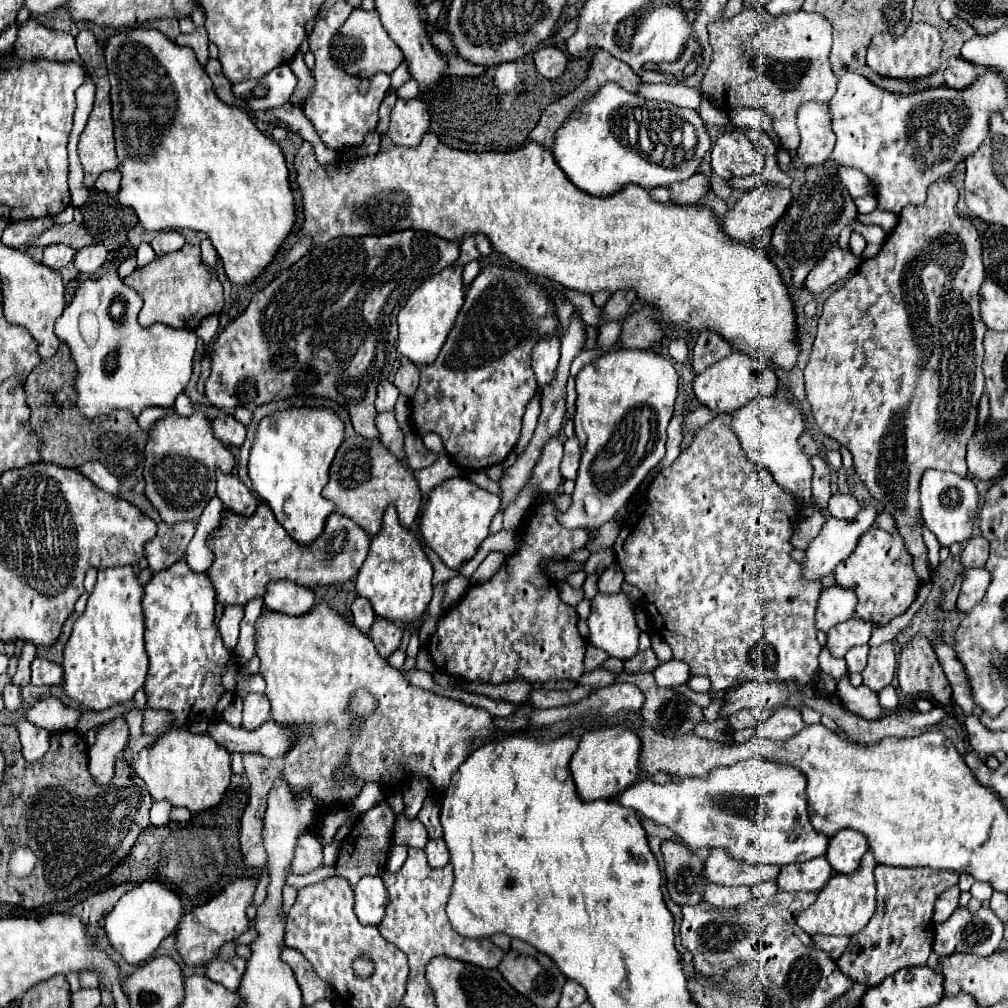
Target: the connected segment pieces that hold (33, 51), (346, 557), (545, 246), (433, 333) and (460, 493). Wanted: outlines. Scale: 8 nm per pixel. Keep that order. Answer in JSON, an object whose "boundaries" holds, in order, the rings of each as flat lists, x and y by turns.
{"boundaries":[[[29,19,19,27,15,47,17,51,21,51,21,55,29,55,29,59,43,55,47,59,77,61,79,65,83,65,75,49,75,37,71,33,43,27,35,19]],[[259,505,251,517,225,511,221,515,221,527,207,539,209,549,215,553,215,559,207,569,207,577,213,583,219,605,229,607,235,603,245,607,251,599,265,597,267,585,273,581,293,581,311,589,349,581,361,569,369,541,369,535,361,527,353,525,353,521,339,513,331,513,325,521,323,533,305,547,277,523,267,505]],[[431,133,423,135,421,143,413,149,379,151,353,163,337,165,317,163,311,143,303,141,293,163,303,201,299,239,309,237,313,247,343,235,385,235,405,229,427,231,449,241,461,239,467,233,485,233,501,255,507,255,523,269,549,277,567,289,581,293,635,289,637,297,653,305,657,317,667,325,685,331,717,331,731,341,735,349,765,361,773,359,781,369,791,369,797,361,795,315,779,271,765,251,749,249,725,239,721,223,715,221,715,215,709,209,657,203,649,197,647,189,637,185,625,185,617,193,605,197,589,195,569,181,549,149,543,149,533,141,507,153,469,153,443,145]],[[463,265,447,267,439,275,427,279,413,291,405,307,397,315,399,323,399,339,397,349,401,355,409,357,415,365,429,365,437,359,441,347,447,341,449,331,455,325,455,319,465,303,465,285,463,285]],[[453,477,439,483,427,497,425,507,419,515,419,531,423,543,431,547,439,559,453,571,457,571,463,563,467,563,489,535,489,525,493,515,497,513,501,499,489,491,483,491,469,479]]]}

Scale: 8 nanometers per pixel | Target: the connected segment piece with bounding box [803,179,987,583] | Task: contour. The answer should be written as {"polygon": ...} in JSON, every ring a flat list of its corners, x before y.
{"polygon":[[939,179,931,183,927,191,927,201,921,207,905,207,899,215,897,227,889,233,889,237,883,243,883,249,871,257,863,259,863,263,857,267,853,277,839,289,835,291,823,305,823,313,819,317,819,329,817,337,813,343,813,351,809,357,807,367,803,369,805,377,805,395,811,403,811,413,821,429,823,435,833,437,839,441,843,447,847,447,853,455,853,469,869,489,869,493,883,503,885,511,893,515,897,529,901,537,905,539,909,553,913,555,913,565,917,571,917,577,927,583,929,581,929,571,927,571,927,547,923,543,921,531,917,527,917,521,921,521,921,515,917,515,917,487,921,481,921,475,925,469,939,469,939,471,953,471,961,477,967,477,967,463,965,463,965,449,967,443,971,441,975,433,975,423,977,423,977,407,979,399,985,391,983,383,983,371,981,371,981,361,983,361,983,335,987,327,977,319,977,303,979,303,979,287,985,279,985,267,981,263,981,241,975,225,969,219,963,219,955,213,955,203,957,203,957,189,945,181]]}

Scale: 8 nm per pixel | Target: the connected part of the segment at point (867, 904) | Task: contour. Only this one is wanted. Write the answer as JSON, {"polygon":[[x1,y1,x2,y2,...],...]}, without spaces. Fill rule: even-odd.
{"polygon":[[869,851,857,871,849,875,835,873,833,879,829,879,829,883,817,893,817,901,805,911,801,911,801,915,797,915,797,925,811,937,817,933,851,937,857,931,861,931,875,913,875,877,873,877,875,865,877,861]]}

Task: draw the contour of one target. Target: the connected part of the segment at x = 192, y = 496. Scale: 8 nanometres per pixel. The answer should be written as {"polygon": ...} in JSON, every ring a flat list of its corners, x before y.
{"polygon":[[195,411,191,417,171,413,149,429,143,469,147,483,145,493,159,511,161,519,169,525,187,519,195,521,197,515,201,515,205,503,209,503,209,499,215,495,215,469,231,473,233,467,235,459,231,451,211,435,209,419,201,411]]}

